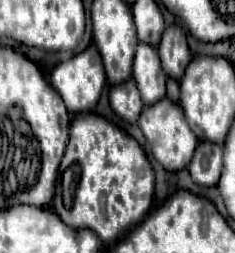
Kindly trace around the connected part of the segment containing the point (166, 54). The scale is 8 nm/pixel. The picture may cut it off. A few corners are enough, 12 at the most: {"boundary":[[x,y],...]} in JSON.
{"boundary":[[169,25],[159,43],[165,73],[181,79],[191,49],[181,25]]}

